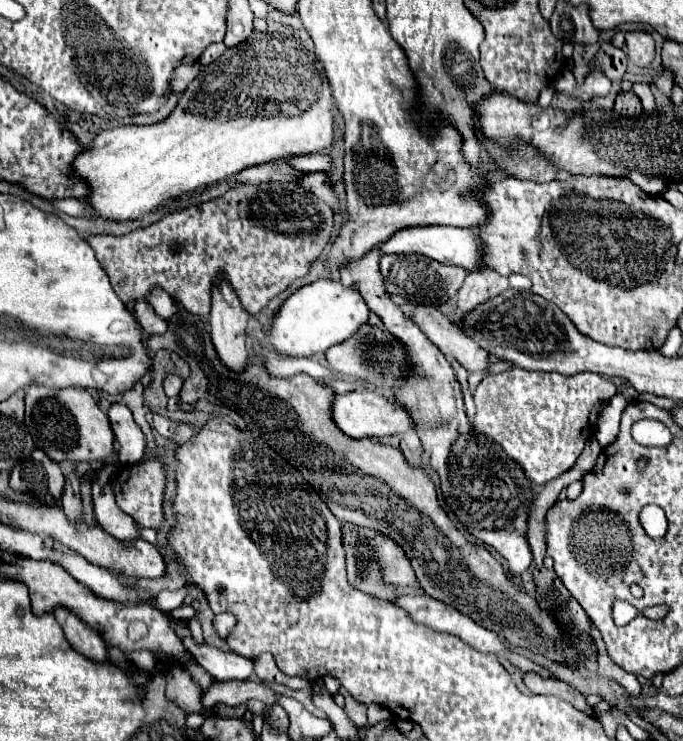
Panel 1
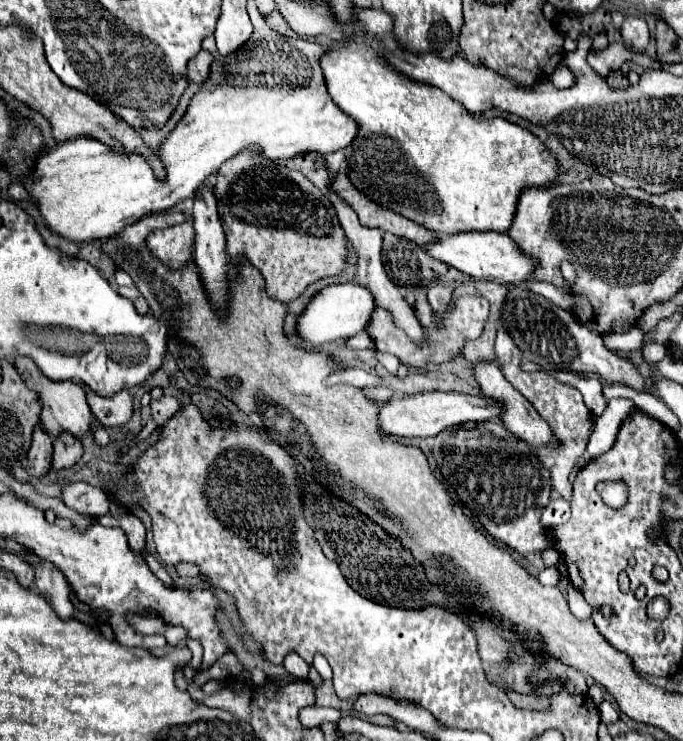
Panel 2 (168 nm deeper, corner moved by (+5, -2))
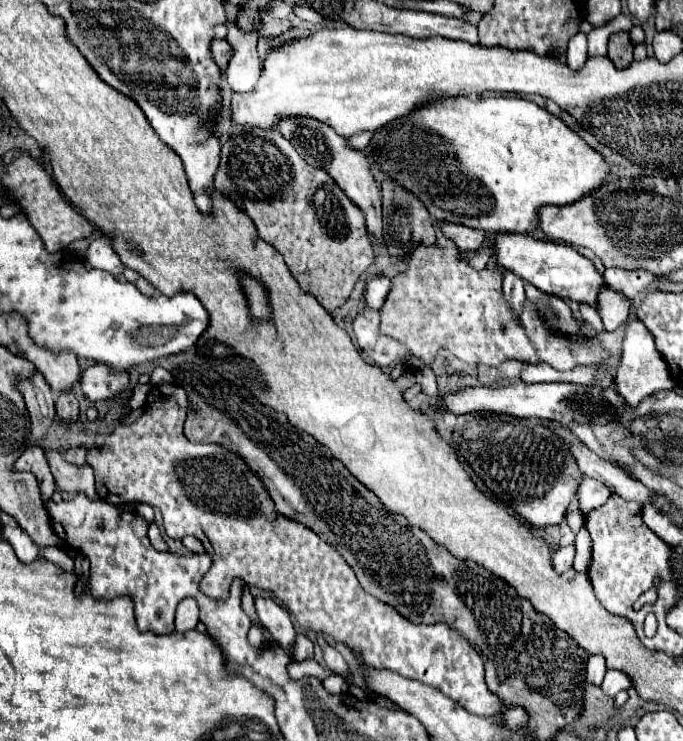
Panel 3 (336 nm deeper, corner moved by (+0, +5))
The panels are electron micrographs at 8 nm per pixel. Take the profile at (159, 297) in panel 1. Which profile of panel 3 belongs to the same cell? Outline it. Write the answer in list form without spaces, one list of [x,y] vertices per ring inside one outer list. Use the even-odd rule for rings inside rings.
[[[97,237],[91,241],[91,245],[85,253],[85,263],[93,269],[103,269],[115,277],[121,277],[121,273],[125,269],[125,265],[113,251],[109,237]]]

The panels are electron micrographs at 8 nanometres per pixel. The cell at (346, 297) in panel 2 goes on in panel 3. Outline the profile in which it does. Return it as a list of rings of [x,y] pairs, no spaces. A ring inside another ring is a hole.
[[[373,277],[367,283],[367,305],[371,309],[381,309],[385,299],[387,299],[389,289],[391,289],[391,279],[389,277]]]

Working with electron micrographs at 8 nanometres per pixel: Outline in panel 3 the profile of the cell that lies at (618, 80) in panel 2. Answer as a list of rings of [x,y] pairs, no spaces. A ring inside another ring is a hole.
[[[625,31],[613,33],[609,37],[609,53],[607,55],[617,67],[627,67],[627,63],[631,63],[631,59],[633,59],[633,43],[629,39],[629,33],[625,33]]]

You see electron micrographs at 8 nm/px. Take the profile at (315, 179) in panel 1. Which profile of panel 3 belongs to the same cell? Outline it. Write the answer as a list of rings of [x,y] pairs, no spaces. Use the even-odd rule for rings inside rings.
[[[437,223],[445,235],[455,241],[455,245],[461,249],[461,251],[479,251],[485,237],[483,237],[483,231],[479,229],[467,229],[465,225],[451,225],[451,223]]]

